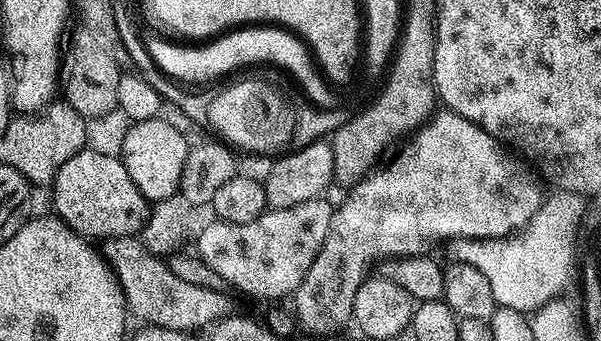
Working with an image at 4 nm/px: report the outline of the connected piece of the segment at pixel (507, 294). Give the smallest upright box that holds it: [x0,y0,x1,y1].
[455,195,580,314]

